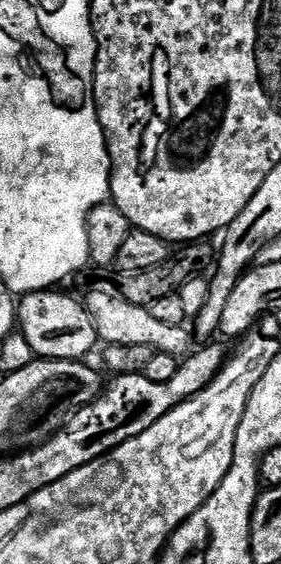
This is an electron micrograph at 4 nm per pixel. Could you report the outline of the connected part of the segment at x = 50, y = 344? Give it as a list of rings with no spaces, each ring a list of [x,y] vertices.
[[[46,290],[44,292],[29,292],[26,296],[20,297],[17,306],[17,323],[19,332],[25,335],[25,344],[33,351],[34,357],[43,360],[80,360],[84,361],[85,356],[96,344],[99,344],[99,337],[91,314],[85,308],[80,299],[73,296],[64,296],[61,290]]]

